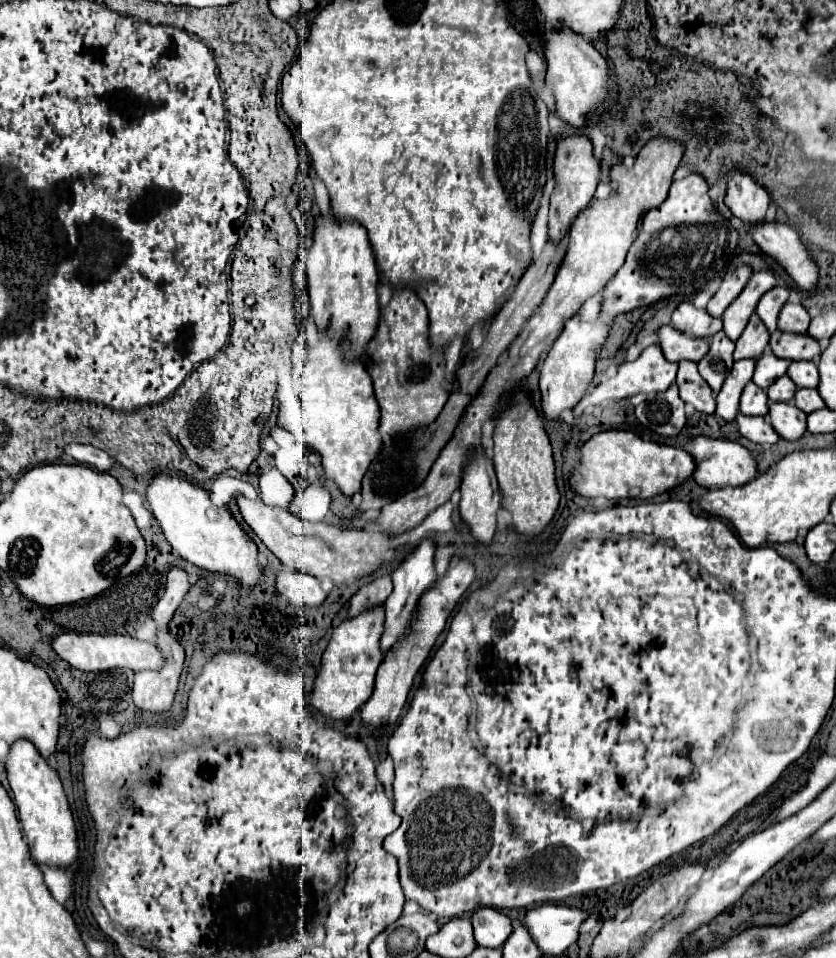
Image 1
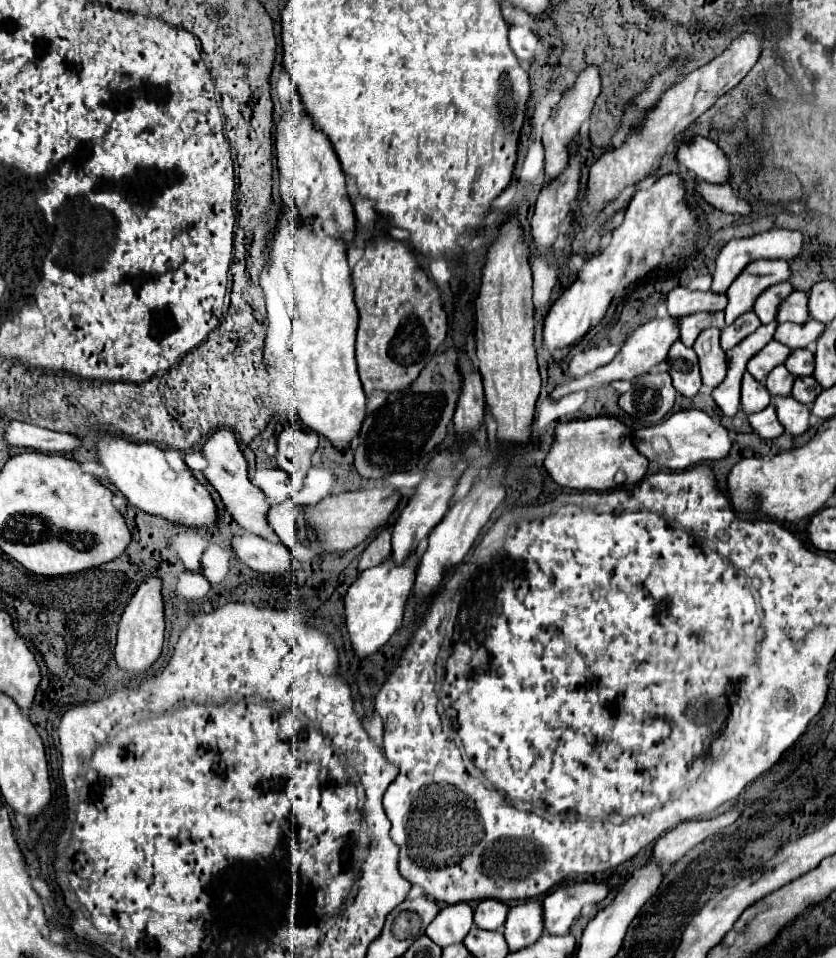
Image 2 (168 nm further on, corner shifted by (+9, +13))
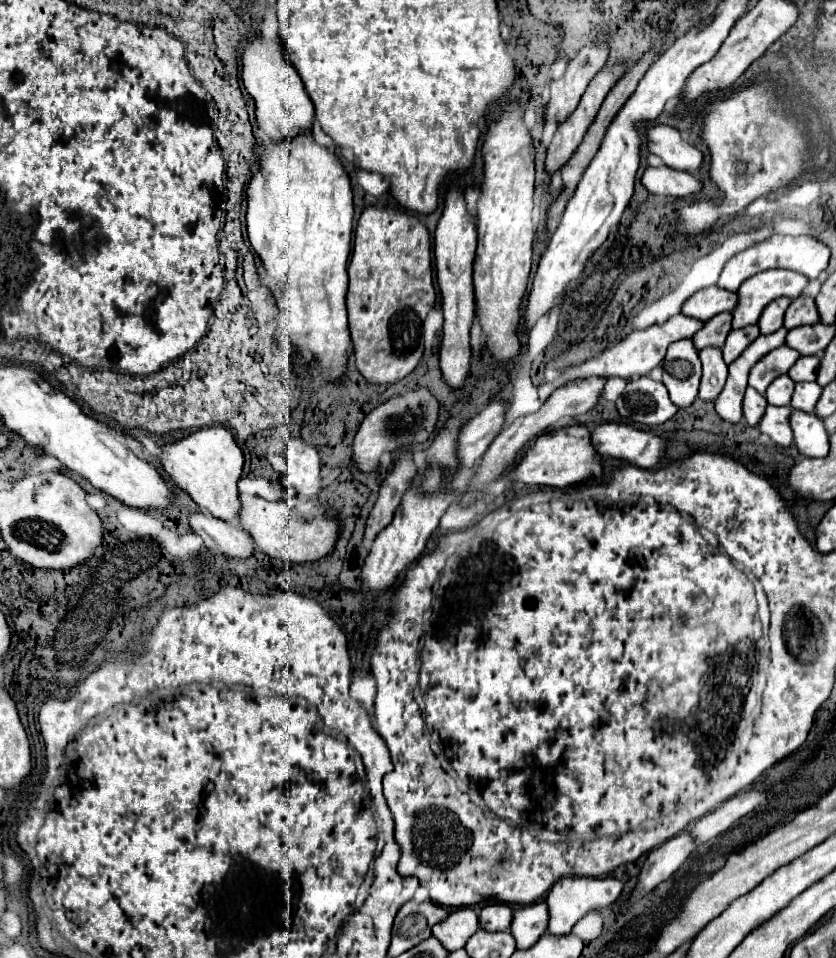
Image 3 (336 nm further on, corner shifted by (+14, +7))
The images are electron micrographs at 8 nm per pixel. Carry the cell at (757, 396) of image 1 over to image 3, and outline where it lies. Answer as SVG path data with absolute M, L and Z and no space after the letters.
M754 388L746 390L746 396L744 396L744 418L746 418L746 422L752 428L756 428L760 424L764 412L766 412L766 406L768 406L768 402L766 402L766 398L762 394L758 394Z

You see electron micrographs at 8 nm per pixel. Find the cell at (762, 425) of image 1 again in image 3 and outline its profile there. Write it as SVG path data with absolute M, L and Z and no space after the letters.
M768 406L764 420L760 422L760 432L770 436L778 446L788 448L792 444L792 428L790 428L790 406Z

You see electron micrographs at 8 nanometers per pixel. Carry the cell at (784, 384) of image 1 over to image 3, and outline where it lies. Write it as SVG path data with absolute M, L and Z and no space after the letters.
M788 374L776 378L766 390L768 404L772 404L772 406L788 406L790 400L792 400L794 386L796 386L796 382Z

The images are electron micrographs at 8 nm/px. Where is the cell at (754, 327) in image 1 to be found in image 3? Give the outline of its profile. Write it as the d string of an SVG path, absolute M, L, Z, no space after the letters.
M752 326L752 328L740 328L740 330L732 330L726 338L726 344L722 348L724 352L724 362L734 362L756 338L760 336L760 328Z

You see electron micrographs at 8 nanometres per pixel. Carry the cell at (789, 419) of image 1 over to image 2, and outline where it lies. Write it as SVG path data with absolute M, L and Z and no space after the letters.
M773 396L773 406L777 418L785 432L799 436L809 428L809 408L797 402L793 396Z

